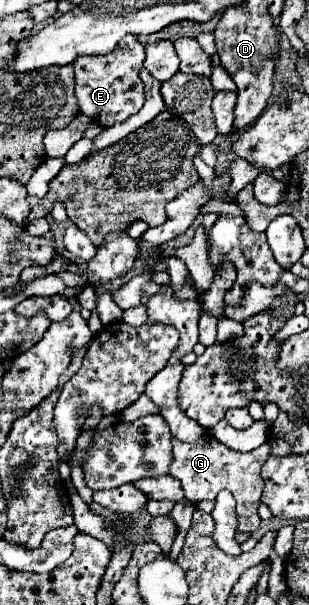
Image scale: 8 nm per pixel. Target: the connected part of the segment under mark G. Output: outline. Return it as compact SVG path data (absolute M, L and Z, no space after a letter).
M209 434L195 442L181 442L173 438L173 462L171 462L171 476L175 476L181 486L185 498L191 502L200 500L212 500L221 490L229 490L233 498L237 500L237 518L239 518L239 532L255 532L261 524L261 518L257 514L261 506L261 494L263 494L263 478L261 478L261 466L271 456L271 444L259 446L253 452L235 452Z

